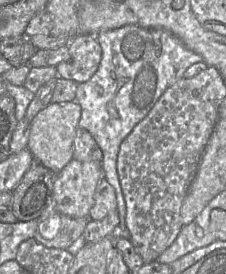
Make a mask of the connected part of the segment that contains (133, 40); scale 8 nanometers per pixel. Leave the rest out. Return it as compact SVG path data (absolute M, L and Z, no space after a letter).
M130 24L99 32L95 37L101 46L102 56L91 79L78 84L76 101L81 106L78 127L87 130L102 150L103 177L116 192L119 215L117 234L129 239L126 203L117 172L120 144L146 117L166 89L183 78L188 67L202 62L203 58L188 49L178 37L161 29Z

